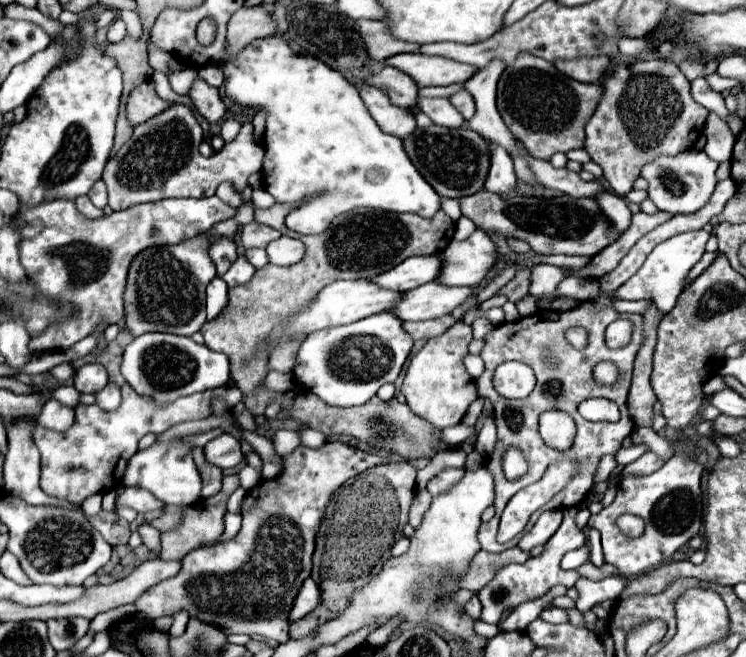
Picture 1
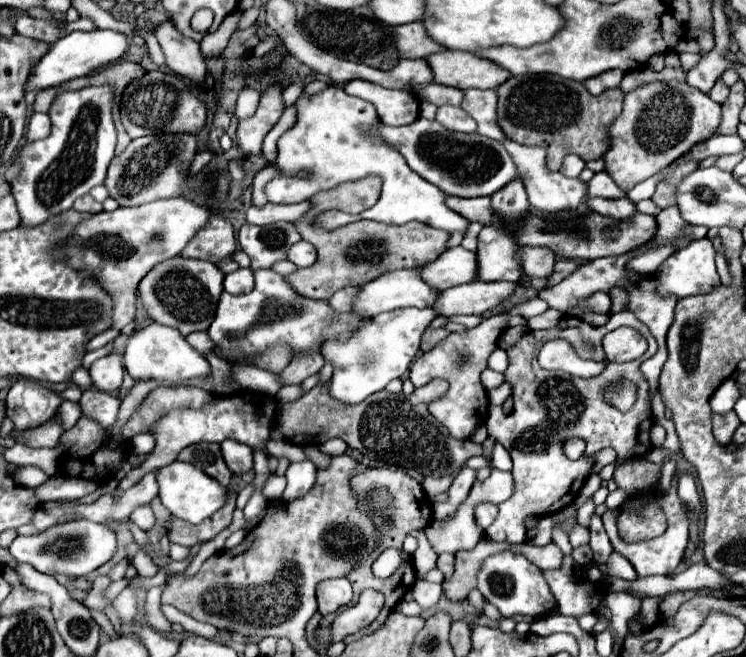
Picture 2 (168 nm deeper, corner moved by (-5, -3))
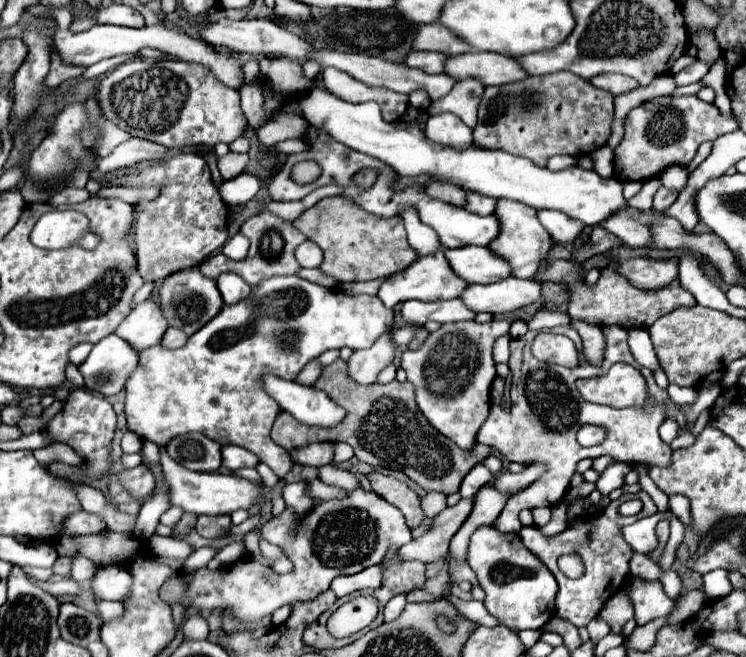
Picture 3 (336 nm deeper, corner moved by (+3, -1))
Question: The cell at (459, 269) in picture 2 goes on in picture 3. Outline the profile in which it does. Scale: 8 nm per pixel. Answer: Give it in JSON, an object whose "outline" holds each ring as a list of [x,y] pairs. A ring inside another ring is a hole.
{"outline":[[[487,247],[445,249],[445,259],[453,273],[467,283],[495,283],[509,277],[505,259],[497,259]]]}

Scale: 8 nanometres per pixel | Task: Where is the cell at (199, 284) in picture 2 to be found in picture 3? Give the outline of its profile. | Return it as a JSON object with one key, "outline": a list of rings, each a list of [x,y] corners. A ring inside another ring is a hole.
{"outline":[[[199,267],[179,269],[179,271],[171,273],[169,277],[165,277],[165,281],[159,287],[159,301],[161,301],[161,309],[163,309],[165,317],[169,319],[169,325],[183,329],[187,335],[193,335],[195,331],[199,331],[199,327],[203,327],[203,323],[211,321],[219,313],[219,307],[223,307],[223,299],[217,289],[217,281],[211,277],[205,277],[199,271]]]}

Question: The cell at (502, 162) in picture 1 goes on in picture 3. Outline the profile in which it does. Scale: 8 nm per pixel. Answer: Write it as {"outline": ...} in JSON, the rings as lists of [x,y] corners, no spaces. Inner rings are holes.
{"outline":[[[497,199],[495,205],[495,217],[499,221],[499,235],[487,245],[495,255],[503,257],[509,267],[511,267],[511,275],[513,277],[521,277],[521,279],[531,279],[537,271],[537,265],[547,259],[547,253],[553,245],[551,235],[547,233],[547,229],[537,221],[535,209],[527,207],[525,203],[513,201],[513,199]]]}

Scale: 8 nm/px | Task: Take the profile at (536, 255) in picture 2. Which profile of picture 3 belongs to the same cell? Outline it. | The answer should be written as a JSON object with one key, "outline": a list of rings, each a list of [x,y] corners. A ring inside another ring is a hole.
{"outline":[[[555,259],[555,261],[543,261],[535,273],[535,281],[543,283],[543,281],[563,281],[569,285],[571,289],[571,303],[569,303],[569,317],[571,319],[579,319],[579,321],[587,321],[593,325],[619,325],[625,329],[635,329],[635,327],[651,327],[651,323],[655,323],[659,317],[671,313],[675,307],[691,307],[695,305],[695,297],[689,291],[683,291],[679,287],[679,283],[671,283],[669,287],[663,287],[659,291],[639,291],[635,287],[631,287],[631,283],[627,279],[623,279],[621,275],[615,273],[615,263],[609,263],[607,269],[601,271],[601,277],[597,281],[597,285],[593,289],[587,289],[585,283],[577,277],[577,269],[579,265],[563,261],[563,259]]]}

